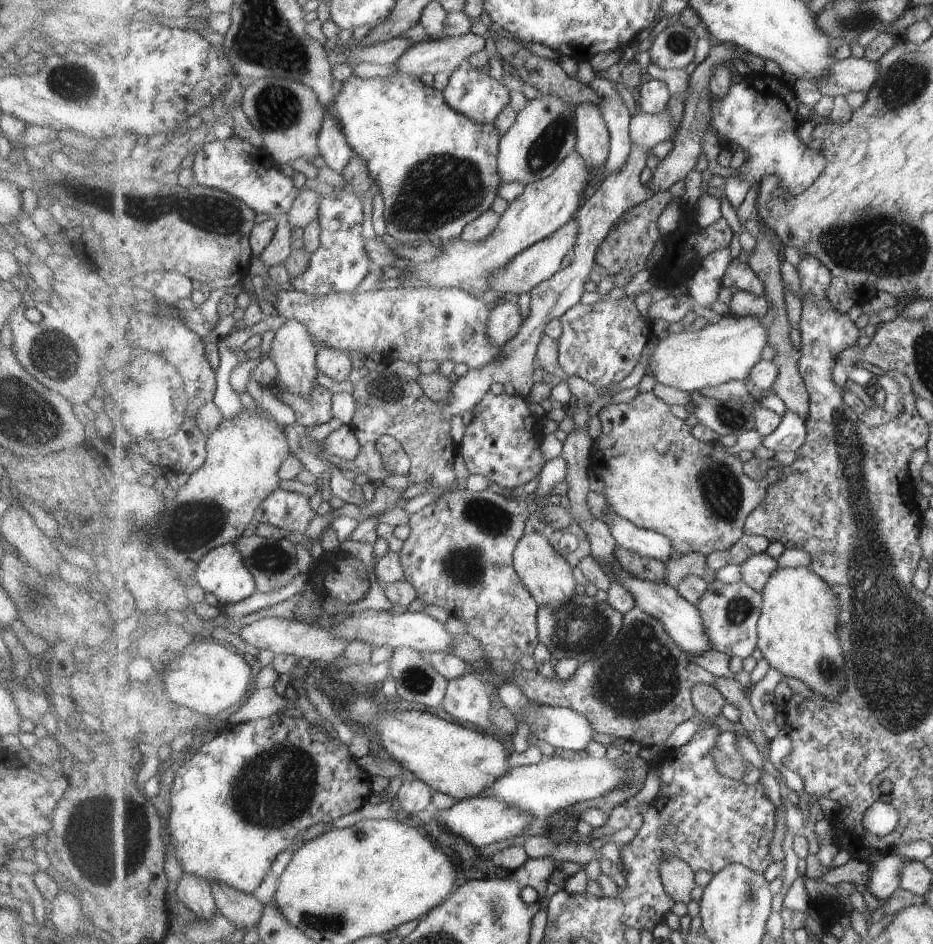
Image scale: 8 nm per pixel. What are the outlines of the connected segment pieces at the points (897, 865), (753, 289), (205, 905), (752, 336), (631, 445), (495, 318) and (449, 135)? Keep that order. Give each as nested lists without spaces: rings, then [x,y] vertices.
[[[889,853],[877,863],[868,863],[869,874],[865,885],[867,891],[877,900],[891,898],[895,890],[900,888],[900,871],[904,862],[908,860]]]
[[[735,258],[722,281],[722,288],[731,289],[734,292],[746,291],[765,297],[766,287],[763,280],[751,269],[750,264],[743,264]]]
[[[183,872],[176,888],[176,894],[180,902],[193,913],[196,913],[198,918],[203,921],[213,920],[219,911],[212,894],[212,884],[209,881]]]
[[[724,315],[716,324],[691,332],[689,328],[675,330],[666,338],[658,339],[654,348],[647,374],[654,375],[658,383],[689,393],[707,386],[718,386],[730,381],[747,381],[753,368],[763,361],[763,350],[770,344],[770,330],[764,323],[763,315],[736,317]]]
[[[653,391],[647,393],[638,393],[638,395],[630,402],[621,404],[611,404],[603,407],[597,414],[601,422],[601,433],[594,440],[595,456],[593,458],[595,464],[591,466],[592,471],[599,482],[599,488],[606,497],[607,503],[611,509],[623,519],[629,520],[636,526],[648,529],[668,538],[674,542],[677,552],[681,554],[689,554],[689,552],[699,552],[704,556],[712,554],[714,551],[723,551],[729,549],[736,544],[746,533],[744,527],[749,516],[766,500],[768,496],[769,485],[764,481],[753,481],[744,472],[743,460],[738,454],[729,454],[727,450],[718,441],[703,442],[700,436],[696,434],[695,429],[685,420],[677,418],[671,410],[671,406],[666,401],[661,400]]]
[[[509,298],[501,304],[493,307],[488,325],[490,338],[498,346],[507,345],[519,332],[525,324],[527,316],[515,303],[514,298]]]
[[[396,73],[385,78],[369,79],[357,78],[357,76],[351,75],[343,82],[343,88],[341,88],[334,106],[330,109],[330,113],[338,117],[342,132],[346,135],[347,139],[350,138],[349,143],[367,162],[370,176],[376,182],[384,198],[385,208],[383,214],[387,223],[387,237],[397,244],[414,245],[457,240],[463,235],[469,223],[474,222],[483,213],[491,211],[491,206],[493,206],[493,202],[495,202],[495,198],[498,196],[499,186],[502,184],[502,174],[500,173],[499,165],[502,134],[498,130],[498,126],[495,123],[475,121],[471,117],[459,113],[457,109],[453,109],[446,102],[443,91],[439,92],[439,90],[427,86],[418,75]]]

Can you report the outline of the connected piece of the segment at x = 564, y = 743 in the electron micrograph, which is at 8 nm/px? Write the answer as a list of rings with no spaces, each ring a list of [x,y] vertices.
[[[530,701],[526,708],[525,721],[538,739],[558,750],[572,750],[576,755],[594,742],[595,728],[583,714],[564,707],[542,705],[537,708]]]

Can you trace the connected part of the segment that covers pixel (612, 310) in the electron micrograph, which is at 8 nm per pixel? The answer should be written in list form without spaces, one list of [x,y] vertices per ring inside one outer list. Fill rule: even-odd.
[[[629,297],[619,300],[603,298],[591,305],[577,304],[560,318],[564,325],[564,334],[558,340],[558,362],[567,377],[576,376],[584,379],[595,387],[610,387],[625,380],[639,364],[643,350],[654,335],[654,322],[648,317],[643,318],[637,304]]]

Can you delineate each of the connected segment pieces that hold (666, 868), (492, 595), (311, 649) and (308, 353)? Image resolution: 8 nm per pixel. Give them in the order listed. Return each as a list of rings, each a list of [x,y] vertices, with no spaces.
[[[669,855],[660,868],[662,882],[669,897],[685,905],[691,902],[695,882],[695,868],[678,855]]]
[[[463,488],[458,491],[451,491],[443,494],[439,494],[433,500],[428,503],[423,502],[416,508],[412,509],[412,516],[410,518],[411,534],[404,542],[402,549],[400,550],[400,558],[404,569],[404,580],[407,580],[417,592],[418,600],[426,603],[426,605],[436,605],[445,611],[450,612],[455,617],[458,617],[464,626],[466,627],[466,634],[472,635],[484,649],[486,658],[492,660],[508,660],[513,663],[514,668],[517,668],[519,662],[523,658],[532,657],[535,654],[535,648],[540,643],[538,636],[538,611],[540,605],[538,601],[531,595],[529,588],[523,583],[522,577],[518,574],[518,570],[514,566],[514,555],[518,548],[519,542],[526,536],[525,535],[525,520],[529,516],[533,515],[535,510],[542,509],[537,502],[528,501],[511,501],[508,498],[504,498],[491,490],[485,490],[482,492],[471,492]]]
[[[265,617],[248,626],[244,626],[237,634],[247,645],[259,651],[269,650],[274,654],[290,654],[299,659],[308,658],[312,666],[315,664],[335,663],[343,656],[346,645],[344,641],[326,629],[308,626],[292,619]]]
[[[287,319],[275,332],[274,341],[270,351],[263,355],[262,358],[271,358],[278,369],[277,383],[281,387],[290,389],[293,393],[299,395],[310,395],[312,388],[317,384],[315,376],[317,376],[317,346],[311,337],[309,330],[305,324],[294,319]]]

